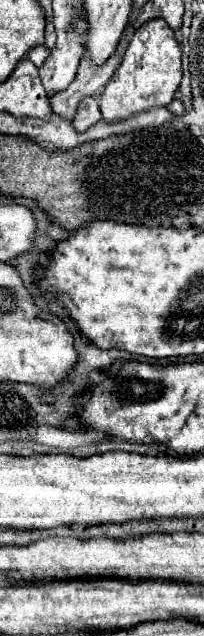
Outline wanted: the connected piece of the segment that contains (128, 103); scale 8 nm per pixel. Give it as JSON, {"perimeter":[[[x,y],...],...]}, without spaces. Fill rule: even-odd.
{"perimeter":[[[156,17],[138,27],[130,39],[130,45],[124,53],[120,67],[114,71],[112,79],[106,83],[100,95],[100,111],[104,121],[112,123],[122,117],[148,111],[152,107],[166,107],[180,87],[182,79],[180,55],[182,49],[176,41],[176,35],[164,19]]]}

